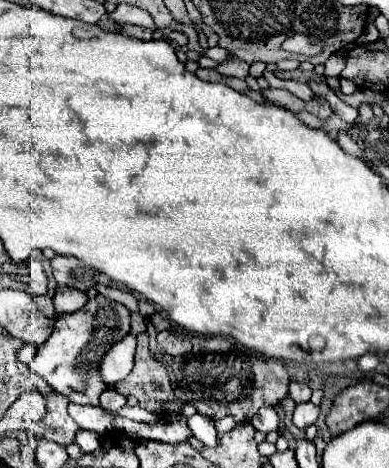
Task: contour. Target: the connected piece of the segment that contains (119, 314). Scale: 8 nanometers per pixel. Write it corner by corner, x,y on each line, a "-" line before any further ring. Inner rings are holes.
104,295
88,299
86,311
80,309
70,315
58,315
54,331
46,343
38,347
32,369
44,377
54,391
64,395
72,403
98,405
100,393
106,389
102,377
98,377
98,361
102,355
130,331
130,311
122,303
110,301

